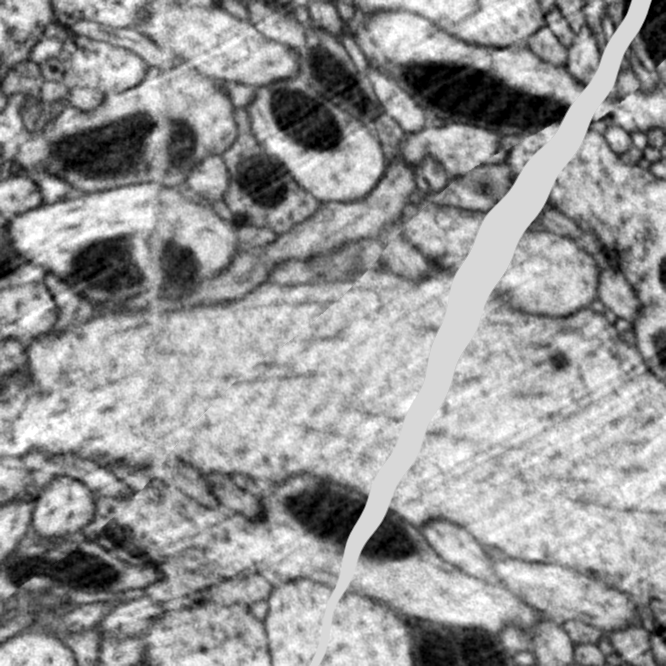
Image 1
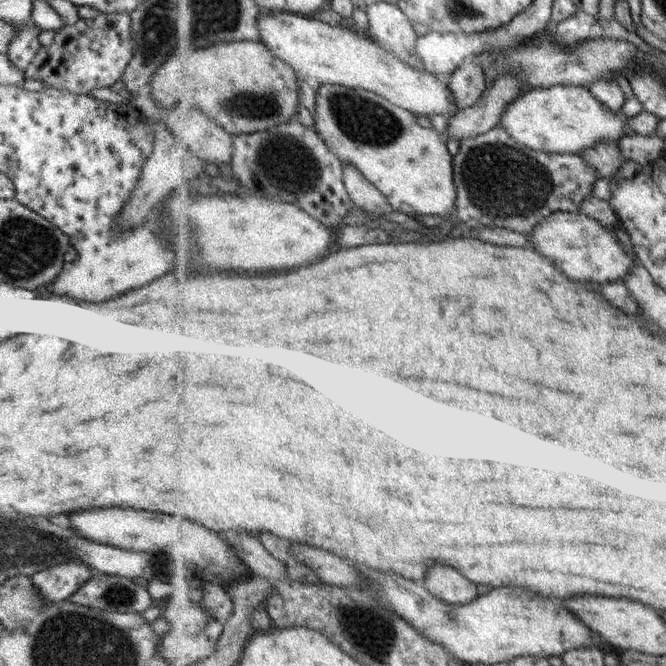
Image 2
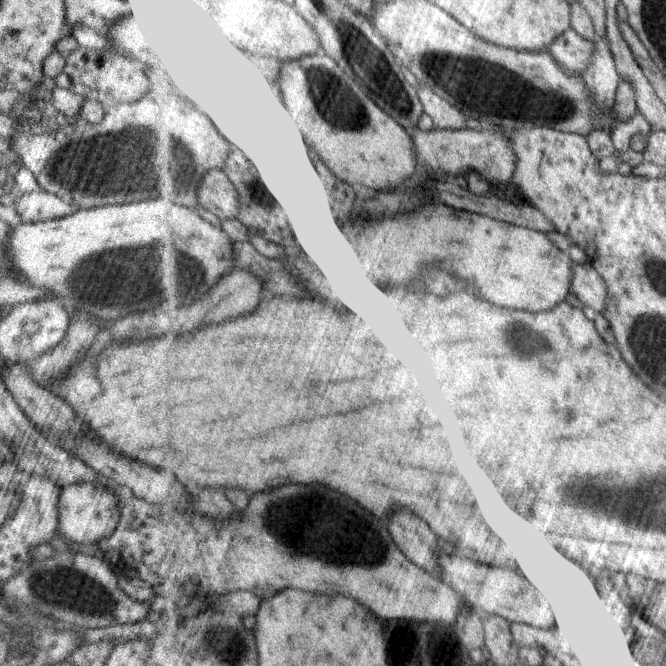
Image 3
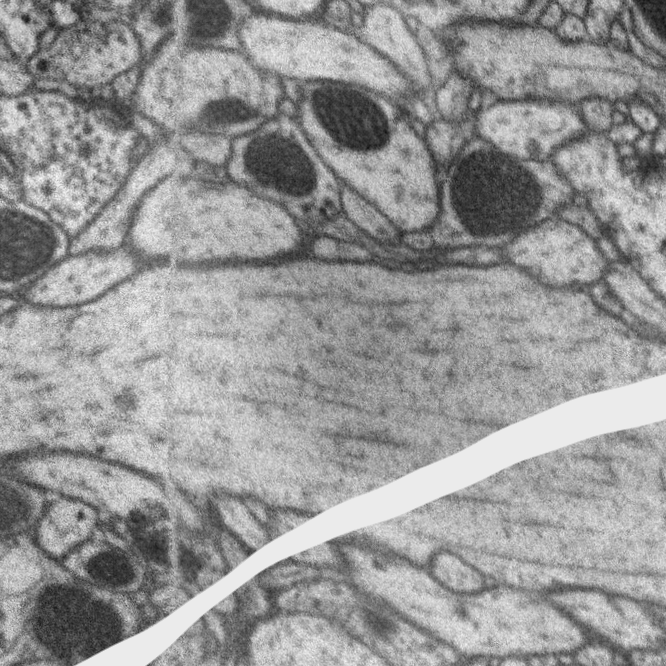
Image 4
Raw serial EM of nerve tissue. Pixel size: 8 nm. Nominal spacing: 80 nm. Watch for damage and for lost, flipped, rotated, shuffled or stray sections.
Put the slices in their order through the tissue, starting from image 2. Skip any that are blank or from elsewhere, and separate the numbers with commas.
2, 4, 1, 3

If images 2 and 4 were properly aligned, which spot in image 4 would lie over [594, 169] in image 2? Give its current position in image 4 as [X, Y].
[582, 174]

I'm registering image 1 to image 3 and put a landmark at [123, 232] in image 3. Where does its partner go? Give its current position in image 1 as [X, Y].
[108, 221]

